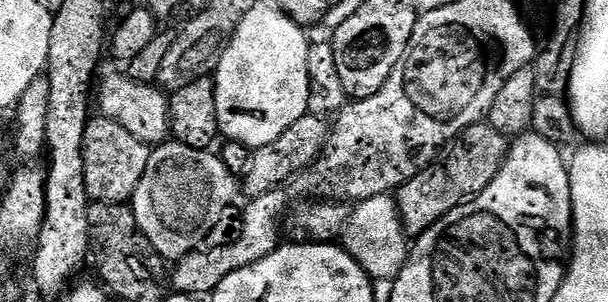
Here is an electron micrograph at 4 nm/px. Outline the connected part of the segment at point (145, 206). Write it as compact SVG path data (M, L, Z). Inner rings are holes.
M165 142L155 145L149 154L142 182L134 190L130 207L142 234L154 246L154 250L165 261L179 262L191 252L197 251L200 244L212 232L212 227L224 216L224 211L231 206L238 196L238 180L224 164L215 151L191 148L179 142Z

